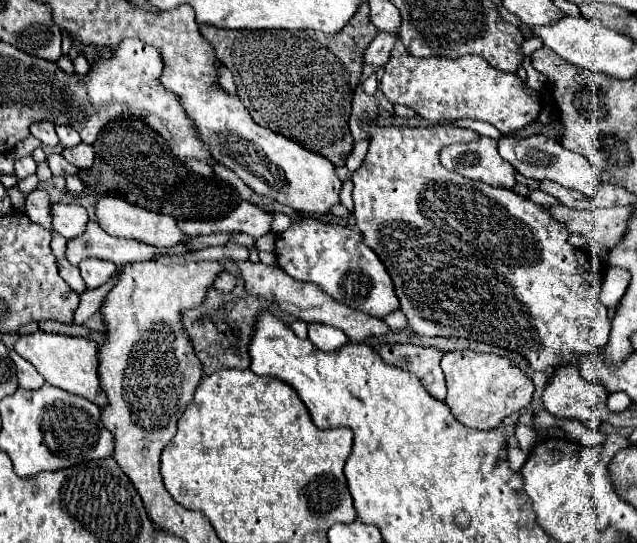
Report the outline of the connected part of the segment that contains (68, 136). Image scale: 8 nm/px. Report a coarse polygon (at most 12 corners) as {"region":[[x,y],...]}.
{"region":[[56,127],[62,147],[74,147],[82,141],[72,127]]}

